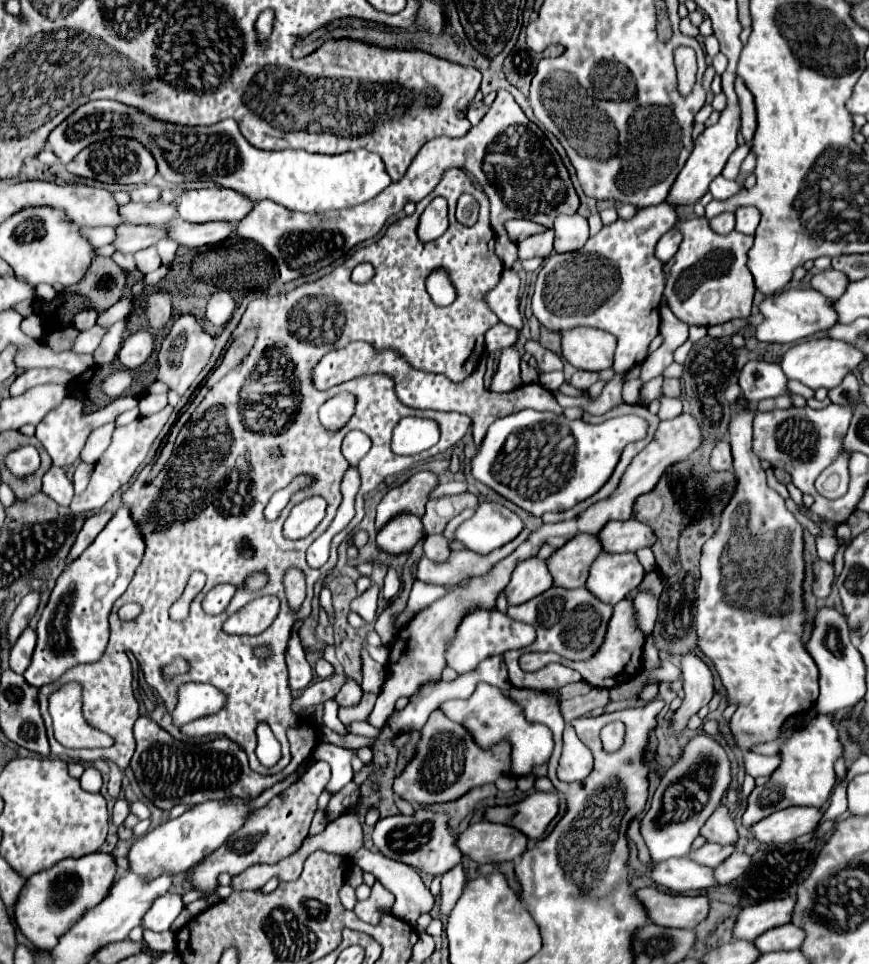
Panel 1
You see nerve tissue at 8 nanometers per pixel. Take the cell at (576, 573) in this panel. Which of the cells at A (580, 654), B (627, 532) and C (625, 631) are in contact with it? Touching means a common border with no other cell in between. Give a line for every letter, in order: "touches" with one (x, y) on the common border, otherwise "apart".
A: touches (568, 588)
B: touches (599, 543)
C: apart

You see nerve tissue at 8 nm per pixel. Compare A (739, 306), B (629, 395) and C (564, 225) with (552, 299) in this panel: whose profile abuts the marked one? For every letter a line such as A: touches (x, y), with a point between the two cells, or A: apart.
A: touches (664, 283)
B: touches (621, 392)
C: touches (574, 249)

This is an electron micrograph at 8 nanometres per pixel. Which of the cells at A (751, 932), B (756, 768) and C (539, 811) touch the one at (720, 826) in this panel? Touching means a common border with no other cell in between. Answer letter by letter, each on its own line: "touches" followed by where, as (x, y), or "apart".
A: apart
B: apart
C: apart

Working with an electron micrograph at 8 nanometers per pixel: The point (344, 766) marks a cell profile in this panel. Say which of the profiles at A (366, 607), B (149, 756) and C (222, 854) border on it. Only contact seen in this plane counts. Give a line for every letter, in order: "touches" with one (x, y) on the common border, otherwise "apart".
A: apart
B: touches (313, 750)
C: touches (329, 767)

